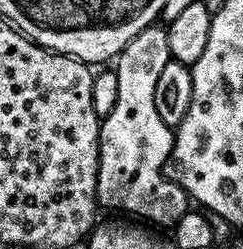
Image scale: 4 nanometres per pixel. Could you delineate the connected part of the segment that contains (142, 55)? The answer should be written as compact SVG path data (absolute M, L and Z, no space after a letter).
M154 24L143 28L135 40L131 40L115 59L115 73L119 80L119 96L115 96L115 108L100 119L99 164L97 165L97 205L109 210L118 210L118 215L132 216L154 227L171 228L191 209L191 199L184 188L173 181L167 173L169 153L173 151L174 127L163 124L159 111L155 109L155 84L163 68L170 62L167 29Z

